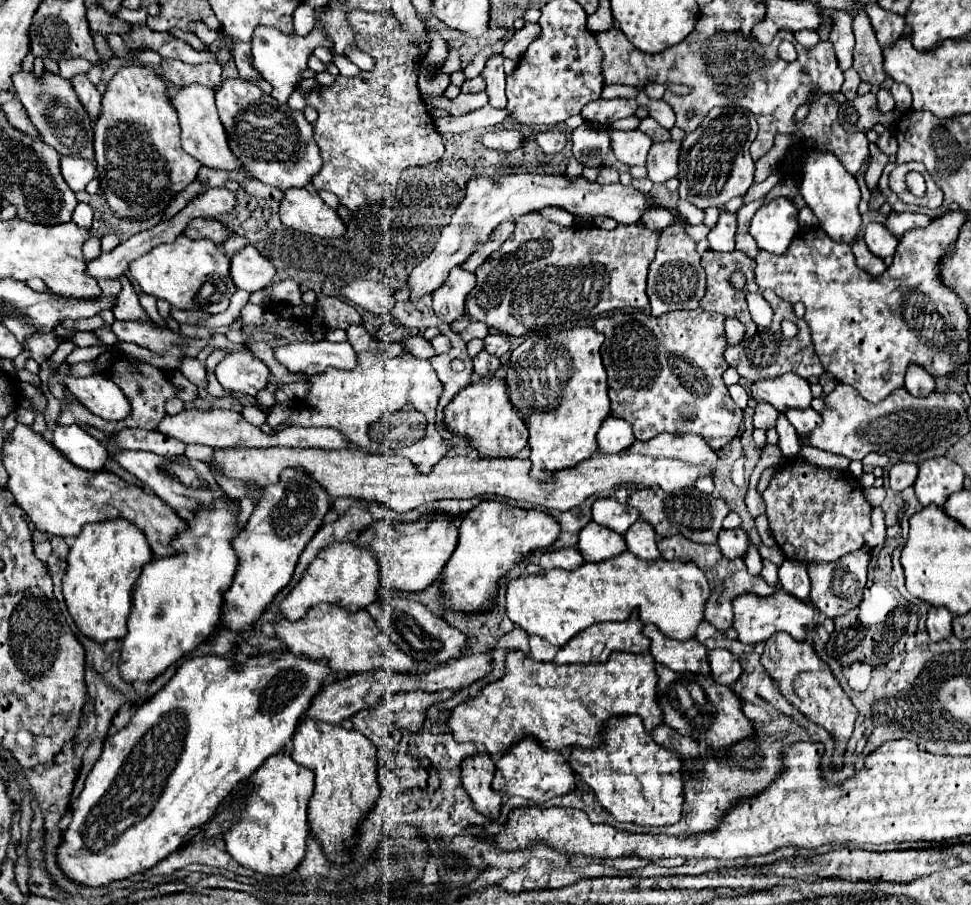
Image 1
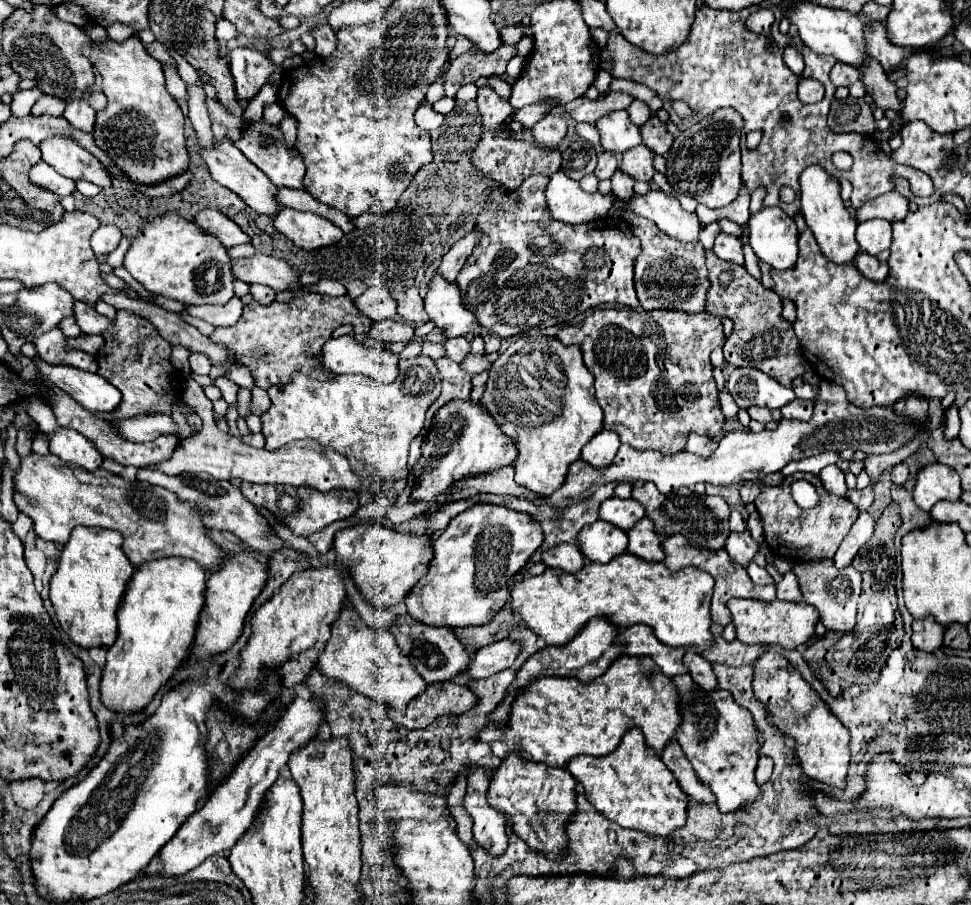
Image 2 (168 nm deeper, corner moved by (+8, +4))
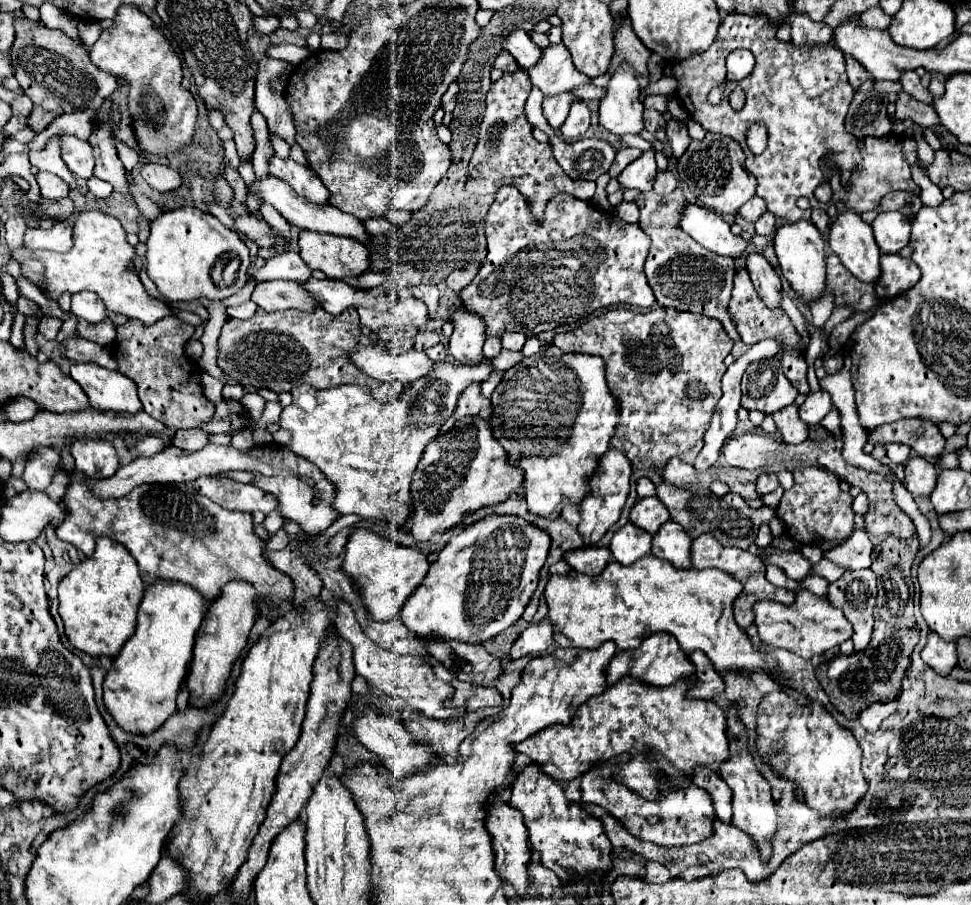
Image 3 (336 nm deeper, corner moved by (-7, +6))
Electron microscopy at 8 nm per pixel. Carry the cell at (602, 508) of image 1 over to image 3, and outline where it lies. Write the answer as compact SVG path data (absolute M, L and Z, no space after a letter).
M647 497L635 503L635 507L631 509L629 521L641 527L643 531L647 531L649 535L655 535L659 527L669 521L669 511L657 497Z

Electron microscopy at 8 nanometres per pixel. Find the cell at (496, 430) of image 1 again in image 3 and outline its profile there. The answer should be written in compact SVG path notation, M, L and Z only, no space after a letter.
M463 417L449 431L439 433L427 447L413 473L411 535L427 543L437 533L445 533L461 523L469 513L507 501L523 483L519 467L509 467L507 453L493 437L491 427L481 417Z

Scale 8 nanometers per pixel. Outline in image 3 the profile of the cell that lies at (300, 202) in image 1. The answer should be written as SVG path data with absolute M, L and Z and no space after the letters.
M301 231L299 249L301 249L299 253L301 253L303 261L311 269L323 271L325 277L329 277L329 279L343 279L343 281L355 279L367 271L369 251L363 243L357 243L355 239L337 237L337 235L321 235L321 233L313 233L313 231Z

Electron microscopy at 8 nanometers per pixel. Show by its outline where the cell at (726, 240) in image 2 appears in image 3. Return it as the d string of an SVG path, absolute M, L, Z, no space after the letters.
M747 255L747 271L751 275L751 281L755 285L755 291L759 293L759 299L771 307L781 307L781 277L775 271L775 267L763 257L763 255Z

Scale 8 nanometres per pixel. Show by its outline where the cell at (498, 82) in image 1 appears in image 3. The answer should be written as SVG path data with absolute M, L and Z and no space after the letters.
M523 69L505 73L501 79L492 83L485 97L485 113L479 125L479 139L469 161L465 189L475 195L489 195L497 193L497 189L503 185L515 185L529 201L535 223L543 223L543 211L549 199L559 193L569 193L581 201L589 201L595 193L595 183L569 179L553 159L551 145L535 141L533 125L525 115L525 103L531 89L531 79Z

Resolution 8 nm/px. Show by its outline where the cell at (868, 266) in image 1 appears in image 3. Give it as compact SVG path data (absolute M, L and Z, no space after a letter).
M881 255L881 277L875 285L879 297L901 295L921 279L919 267L901 255Z

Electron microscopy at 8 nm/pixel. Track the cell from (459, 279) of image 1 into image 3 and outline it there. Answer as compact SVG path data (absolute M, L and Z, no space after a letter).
M451 309L453 317L453 335L449 339L447 351L463 365L477 365L483 361L483 343L485 343L485 323L475 313L465 309Z

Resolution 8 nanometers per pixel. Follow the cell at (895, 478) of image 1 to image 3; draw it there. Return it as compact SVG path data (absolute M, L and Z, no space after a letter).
M915 457L905 463L905 487L913 497L931 495L935 483L937 483L937 471L931 461Z

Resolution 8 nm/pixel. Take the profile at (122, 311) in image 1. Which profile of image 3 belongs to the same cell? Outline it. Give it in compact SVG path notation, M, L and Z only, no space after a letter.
M169 315L149 327L141 325L137 319L127 319L127 323L117 327L115 337L115 359L119 363L119 373L135 381L143 411L173 431L199 427L215 413L215 405L203 395L201 369L189 361L183 349L191 335L193 325Z

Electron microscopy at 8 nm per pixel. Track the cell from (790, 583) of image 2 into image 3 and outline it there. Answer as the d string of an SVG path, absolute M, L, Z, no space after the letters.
M811 575L811 577L807 577L807 579L801 581L801 587L813 591L819 597L825 597L827 595L827 587L829 587L829 581L823 579L821 575Z

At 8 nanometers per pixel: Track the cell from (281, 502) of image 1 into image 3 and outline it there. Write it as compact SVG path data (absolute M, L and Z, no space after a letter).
M231 581L223 587L221 597L209 605L209 611L195 639L195 655L191 659L191 667L185 679L185 687L189 691L189 703L195 703L195 707L211 707L225 693L225 683L231 675L233 663L237 661L241 649L247 645L249 631L257 617L253 599L255 589L249 583Z

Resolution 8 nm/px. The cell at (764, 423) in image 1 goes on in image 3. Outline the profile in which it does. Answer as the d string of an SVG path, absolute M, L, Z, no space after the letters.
M789 405L789 407L775 411L773 419L775 419L777 431L785 443L803 443L809 437L807 423L801 421L795 405Z

